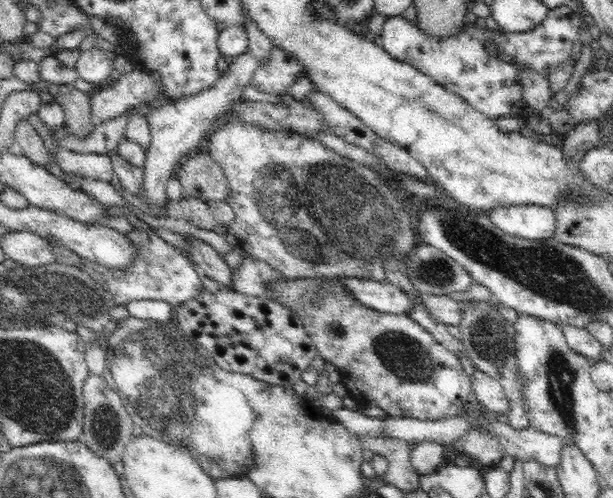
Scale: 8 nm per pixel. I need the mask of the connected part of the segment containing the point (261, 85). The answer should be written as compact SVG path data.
M272 43L268 61L258 63L249 85L261 92L285 96L287 85L294 80L299 80L303 75L305 75L305 71L299 61Z

